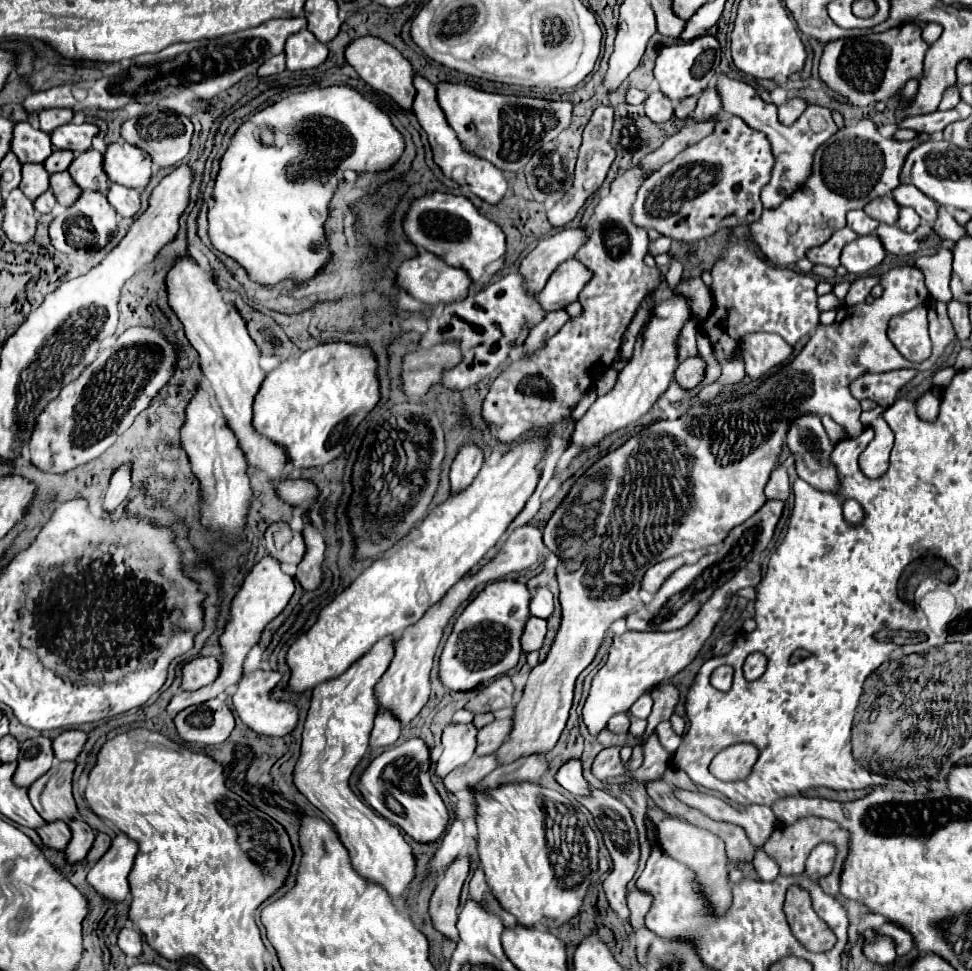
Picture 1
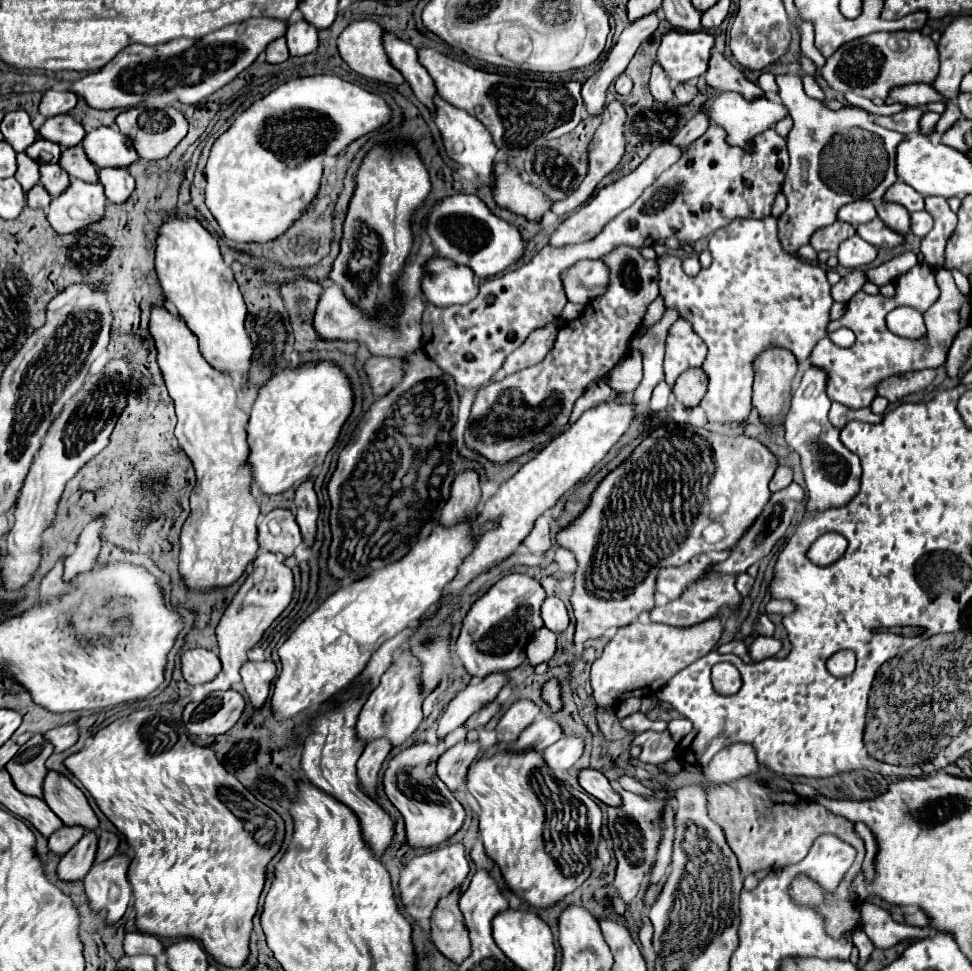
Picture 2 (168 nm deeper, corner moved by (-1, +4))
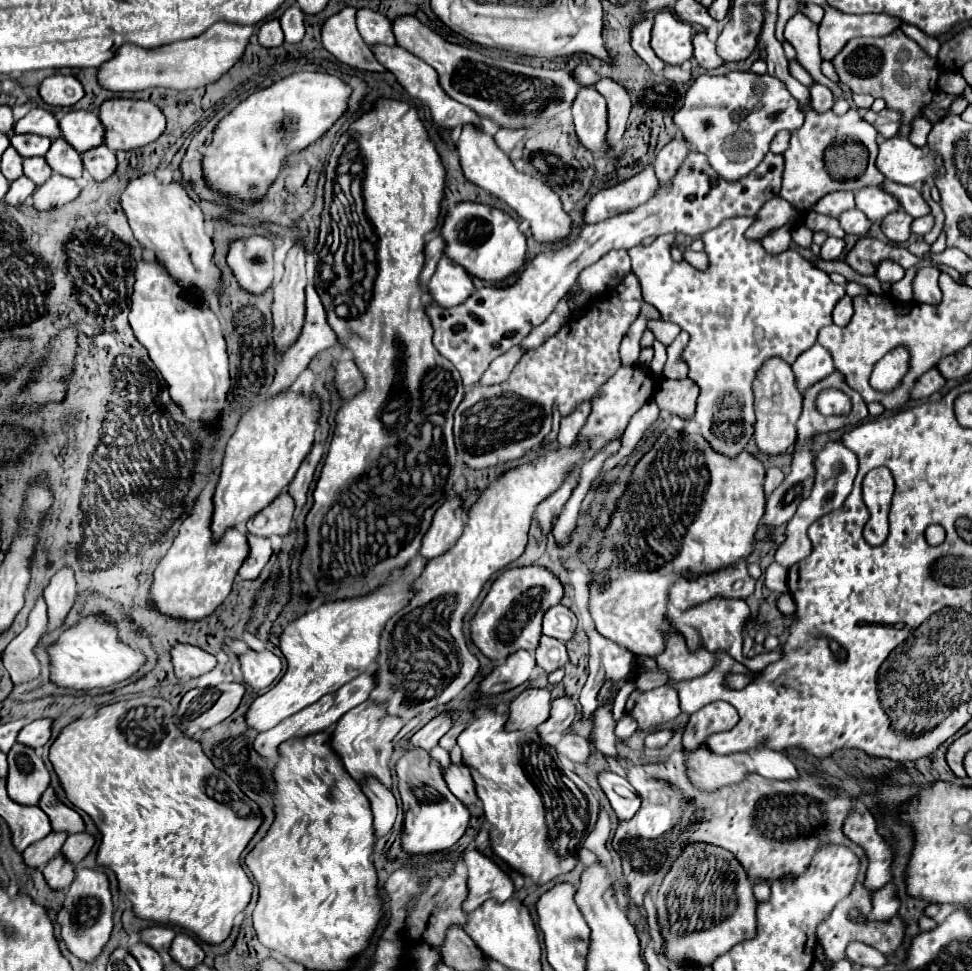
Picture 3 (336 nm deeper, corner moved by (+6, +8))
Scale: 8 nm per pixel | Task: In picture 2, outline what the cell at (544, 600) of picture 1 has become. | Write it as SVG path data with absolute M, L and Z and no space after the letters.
M546 598L542 606L542 618L544 618L544 626L556 634L564 632L570 624L568 610L560 598Z

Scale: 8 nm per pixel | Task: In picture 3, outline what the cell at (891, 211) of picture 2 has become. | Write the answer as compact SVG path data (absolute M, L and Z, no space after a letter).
M891 212L881 220L881 230L891 242L905 242L911 236L911 222L913 218L907 212Z

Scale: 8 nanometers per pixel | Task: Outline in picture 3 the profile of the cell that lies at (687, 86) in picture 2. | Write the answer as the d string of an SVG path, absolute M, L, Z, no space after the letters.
M665 66L665 78L677 84L687 84L691 80L691 70L685 66Z

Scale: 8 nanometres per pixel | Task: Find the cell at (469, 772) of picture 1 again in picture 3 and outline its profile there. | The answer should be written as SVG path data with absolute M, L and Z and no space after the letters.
M567 696L563 698L557 698L553 700L551 704L551 712L549 712L549 720L545 720L545 724L537 726L537 732L539 736L545 736L545 734L551 734L551 732L565 732L573 718L577 716L577 710L575 706L569 702Z

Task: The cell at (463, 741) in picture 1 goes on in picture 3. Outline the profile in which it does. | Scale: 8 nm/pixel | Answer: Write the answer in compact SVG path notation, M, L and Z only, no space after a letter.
M451 764L445 772L445 782L447 782L447 788L465 804L475 804L477 802L477 796L475 796L475 790L473 790L473 780L471 780L471 774L469 774L469 768L465 768L465 764Z

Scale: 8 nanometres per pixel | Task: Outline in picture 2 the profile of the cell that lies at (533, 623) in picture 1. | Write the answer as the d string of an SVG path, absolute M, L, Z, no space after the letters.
M540 628L528 648L526 648L526 654L528 654L528 660L532 666L538 666L542 662L550 662L552 656L556 654L556 634L554 632L548 632L548 628Z

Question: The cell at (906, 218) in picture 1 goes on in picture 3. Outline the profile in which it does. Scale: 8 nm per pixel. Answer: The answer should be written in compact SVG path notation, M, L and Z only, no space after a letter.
M931 214L921 216L921 218L915 218L913 224L911 224L911 230L913 230L917 236L925 236L931 228L933 228L933 216L931 216Z

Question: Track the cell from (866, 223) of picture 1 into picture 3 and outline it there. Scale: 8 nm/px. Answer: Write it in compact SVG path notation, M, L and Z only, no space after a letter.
M831 192L829 196L823 196L823 200L819 200L813 210L825 216L841 216L841 212L845 210L853 210L855 208L855 194L853 192Z

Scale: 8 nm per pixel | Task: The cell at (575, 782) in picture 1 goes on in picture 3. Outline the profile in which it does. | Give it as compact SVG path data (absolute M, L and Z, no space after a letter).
M599 772L597 782L599 782L601 790L605 792L605 796L609 798L611 808L615 810L617 818L627 820L639 810L641 798L637 796L633 786L623 776L613 774L613 772Z

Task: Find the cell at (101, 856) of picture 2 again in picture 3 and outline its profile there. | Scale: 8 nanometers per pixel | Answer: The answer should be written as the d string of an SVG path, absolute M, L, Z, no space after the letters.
M81 832L81 834L71 834L65 846L61 848L61 852L71 864L79 864L91 852L93 846L95 846L95 838L87 832Z

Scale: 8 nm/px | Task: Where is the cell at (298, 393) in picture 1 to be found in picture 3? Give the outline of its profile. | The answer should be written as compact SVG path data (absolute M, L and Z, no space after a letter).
M293 390L275 394L241 416L237 430L225 448L219 484L213 496L213 536L221 536L225 528L247 522L291 484L299 464L313 448L319 418L321 400L315 394L305 396Z

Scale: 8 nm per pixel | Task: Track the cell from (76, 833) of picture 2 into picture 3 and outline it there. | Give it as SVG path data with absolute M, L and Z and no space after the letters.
M51 832L51 834L45 836L43 840L39 840L37 844L31 844L31 846L23 852L25 862L27 862L29 866L33 866L33 868L43 868L51 858L55 858L55 856L61 852L67 836L69 836L67 832Z

